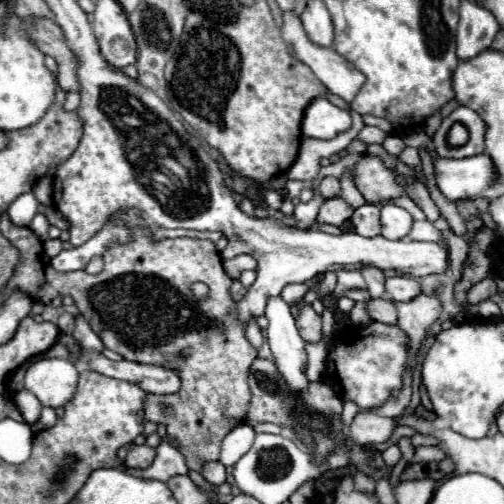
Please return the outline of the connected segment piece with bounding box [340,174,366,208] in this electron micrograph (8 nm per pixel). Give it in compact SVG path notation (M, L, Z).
M344 174L340 182L342 182L342 184L340 184L340 186L342 186L342 194L340 194L340 196L342 196L350 206L358 208L358 206L362 206L362 204L366 202L366 200L364 200L364 196L362 196L362 194L358 192L358 188L354 186L354 182L350 180L350 176L348 176L348 174Z

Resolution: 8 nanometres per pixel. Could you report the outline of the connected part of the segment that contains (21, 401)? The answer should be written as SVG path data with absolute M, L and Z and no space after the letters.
M20 390L14 394L14 402L22 414L22 418L28 422L28 424L34 424L38 418L40 418L40 410L42 410L42 404L38 402L38 398L34 394L30 394L28 390Z

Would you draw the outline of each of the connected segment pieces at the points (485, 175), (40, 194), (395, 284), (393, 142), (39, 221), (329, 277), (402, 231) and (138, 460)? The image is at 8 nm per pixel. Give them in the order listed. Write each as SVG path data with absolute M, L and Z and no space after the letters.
M486 154L462 160L438 158L434 170L440 192L450 200L466 200L478 196L496 184L494 164Z
M50 176L42 178L42 180L36 184L34 196L36 196L36 200L38 200L40 204L44 204L44 206L50 206L50 204L52 204L52 178L50 178Z
M408 276L386 278L384 286L386 286L386 298L400 300L400 302L408 302L422 292L420 284L414 278L408 278Z
M388 135L383 142L383 147L385 150L394 156L399 156L399 154L406 147L402 138L397 135Z
M37 214L30 223L29 228L40 238L42 241L48 239L48 229L50 224L43 214Z
M328 272L328 274L324 276L324 280L322 280L322 284L318 286L320 298L326 296L326 294L330 294L330 292L334 290L334 286L336 286L336 274L334 274L334 272Z
M394 204L382 206L380 222L382 222L382 236L388 240L400 240L412 228L412 216L404 208L398 208Z
M134 446L126 456L126 466L130 468L148 468L156 456L156 450L150 446Z

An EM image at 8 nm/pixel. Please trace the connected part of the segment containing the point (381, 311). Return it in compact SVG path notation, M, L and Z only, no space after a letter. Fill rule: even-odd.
M372 298L366 302L366 312L370 312L372 320L384 322L384 324L396 324L398 316L396 316L396 308L390 300L384 298Z

